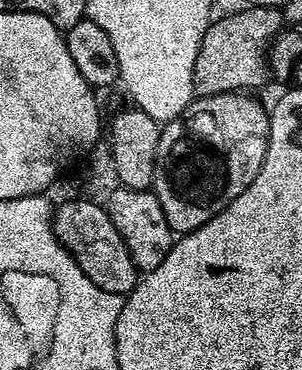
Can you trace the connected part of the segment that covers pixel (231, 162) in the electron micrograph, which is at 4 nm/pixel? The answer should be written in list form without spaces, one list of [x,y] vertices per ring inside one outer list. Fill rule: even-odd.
[[[242,91],[226,92],[216,96],[200,96],[175,120],[162,125],[155,159],[155,182],[153,191],[165,210],[172,233],[182,234],[205,226],[209,218],[221,214],[233,198],[237,198],[257,178],[265,162],[265,150],[269,142],[271,118],[268,109],[262,108],[251,94]]]

